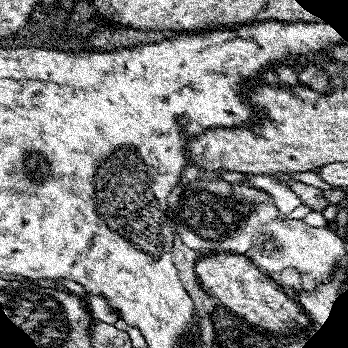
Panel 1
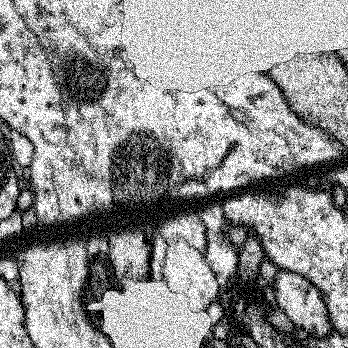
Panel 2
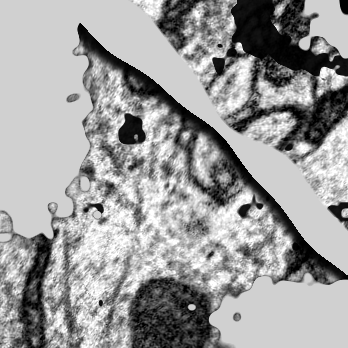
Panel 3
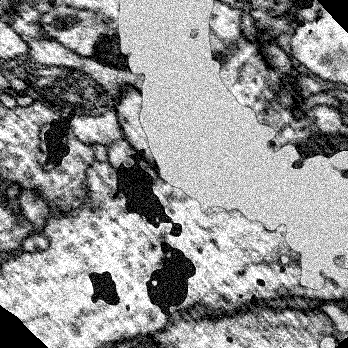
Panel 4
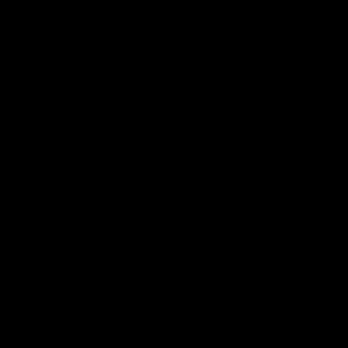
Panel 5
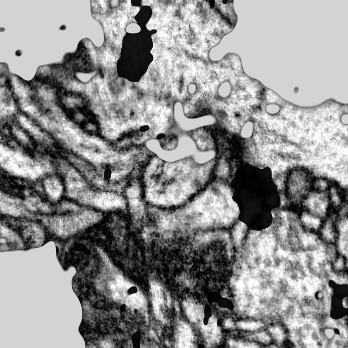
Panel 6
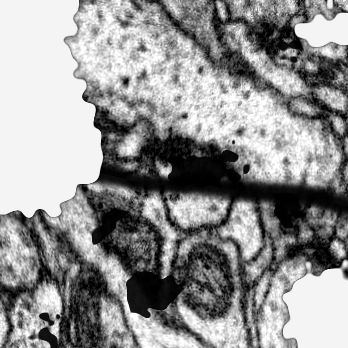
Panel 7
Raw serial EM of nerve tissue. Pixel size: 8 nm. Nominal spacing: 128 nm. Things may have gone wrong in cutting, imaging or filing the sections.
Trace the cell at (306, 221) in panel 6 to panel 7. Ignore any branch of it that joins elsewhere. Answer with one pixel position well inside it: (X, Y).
(337, 249)

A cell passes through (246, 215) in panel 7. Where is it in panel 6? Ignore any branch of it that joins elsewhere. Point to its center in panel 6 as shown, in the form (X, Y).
(217, 206)

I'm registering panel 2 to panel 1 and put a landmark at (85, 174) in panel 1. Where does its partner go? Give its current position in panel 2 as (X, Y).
(122, 114)

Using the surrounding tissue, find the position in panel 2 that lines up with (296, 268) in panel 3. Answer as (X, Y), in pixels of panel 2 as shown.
(30, 210)

